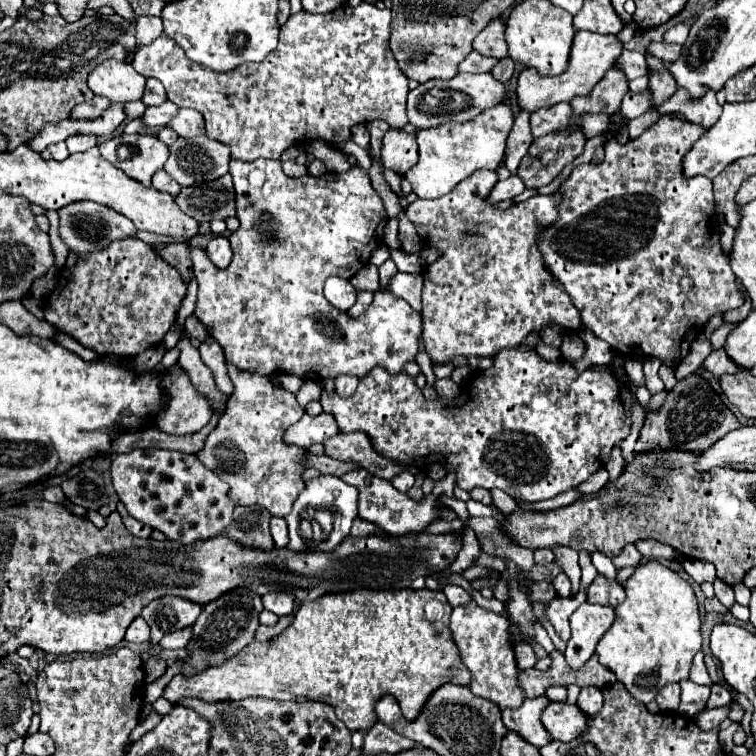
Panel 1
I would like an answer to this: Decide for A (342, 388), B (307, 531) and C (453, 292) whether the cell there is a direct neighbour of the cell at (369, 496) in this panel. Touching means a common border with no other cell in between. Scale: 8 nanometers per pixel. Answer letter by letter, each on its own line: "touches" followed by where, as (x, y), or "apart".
A: apart
B: touches (357, 491)
C: apart

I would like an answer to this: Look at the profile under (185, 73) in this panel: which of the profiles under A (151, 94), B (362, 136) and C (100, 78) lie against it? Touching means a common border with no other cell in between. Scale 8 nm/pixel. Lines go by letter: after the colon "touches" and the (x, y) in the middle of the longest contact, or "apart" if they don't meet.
A: touches (162, 85)
B: touches (354, 125)
C: touches (135, 70)

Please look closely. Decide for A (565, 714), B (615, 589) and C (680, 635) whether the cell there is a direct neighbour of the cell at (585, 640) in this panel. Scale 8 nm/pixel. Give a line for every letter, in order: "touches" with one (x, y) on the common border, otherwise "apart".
A: apart
B: touches (601, 604)
C: touches (606, 631)

